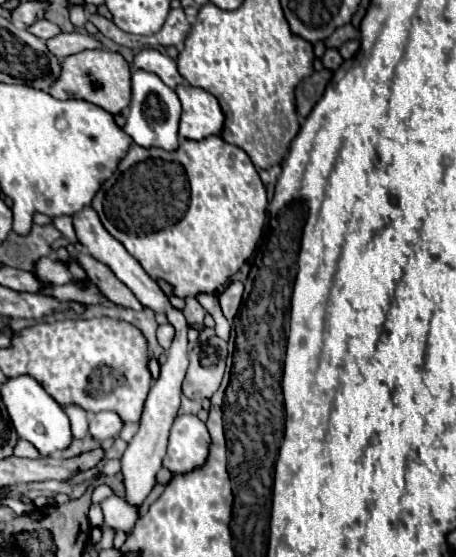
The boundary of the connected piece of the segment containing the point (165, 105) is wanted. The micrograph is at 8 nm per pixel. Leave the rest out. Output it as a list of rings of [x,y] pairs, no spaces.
[[[133,71],[133,97],[127,111],[127,123],[123,129],[137,145],[175,151],[179,147],[179,139],[177,139],[179,115],[181,115],[181,103],[177,93],[171,87],[167,87],[153,73]]]

